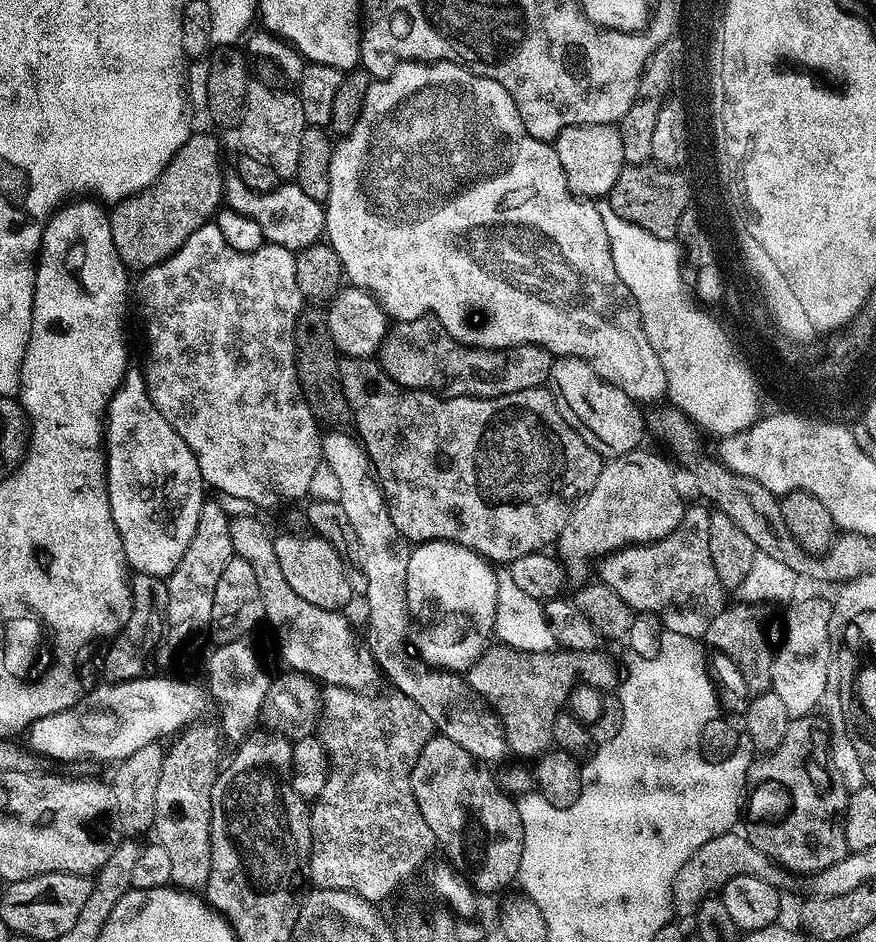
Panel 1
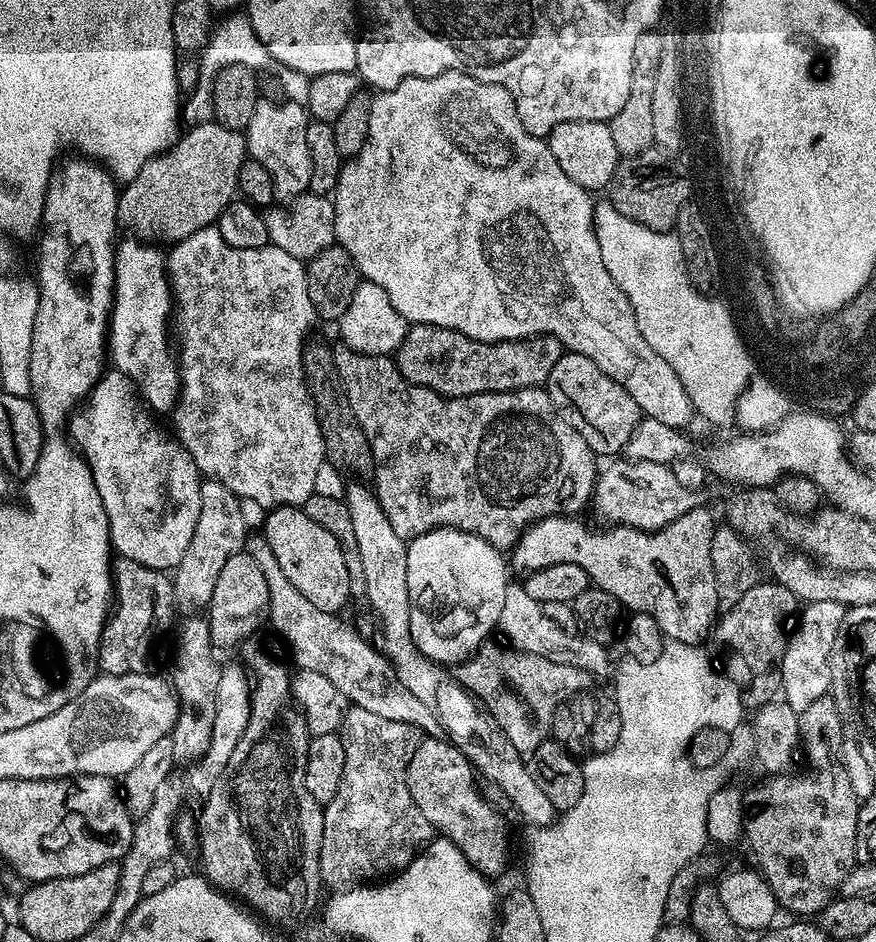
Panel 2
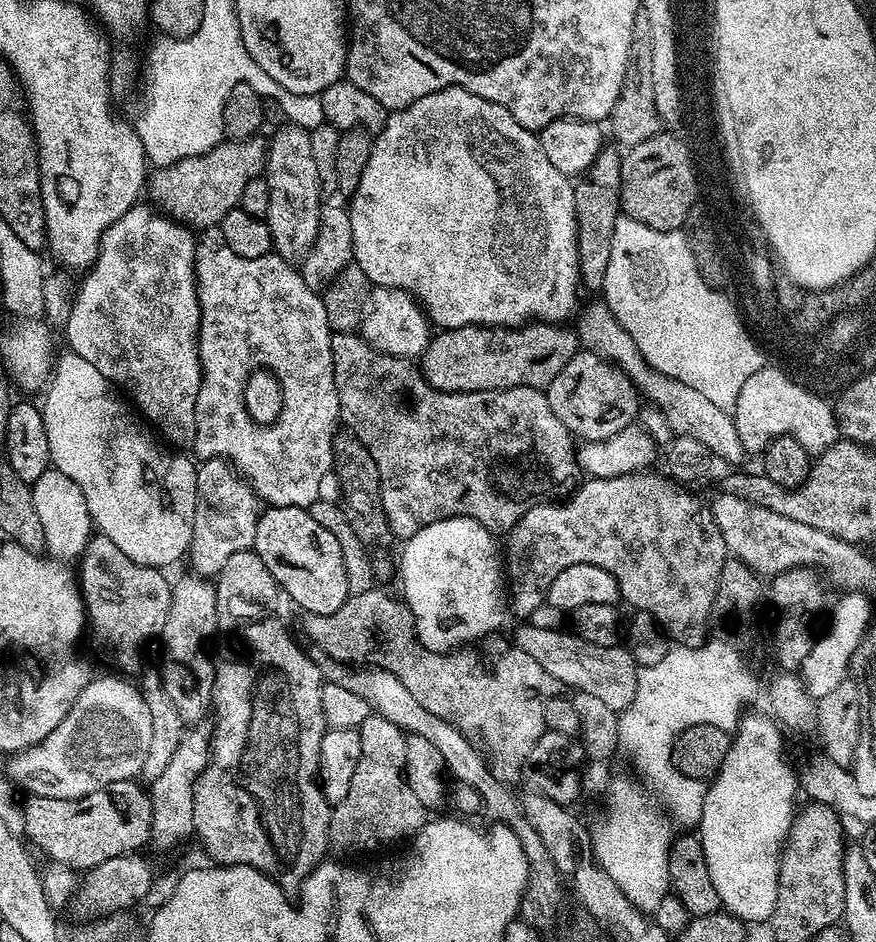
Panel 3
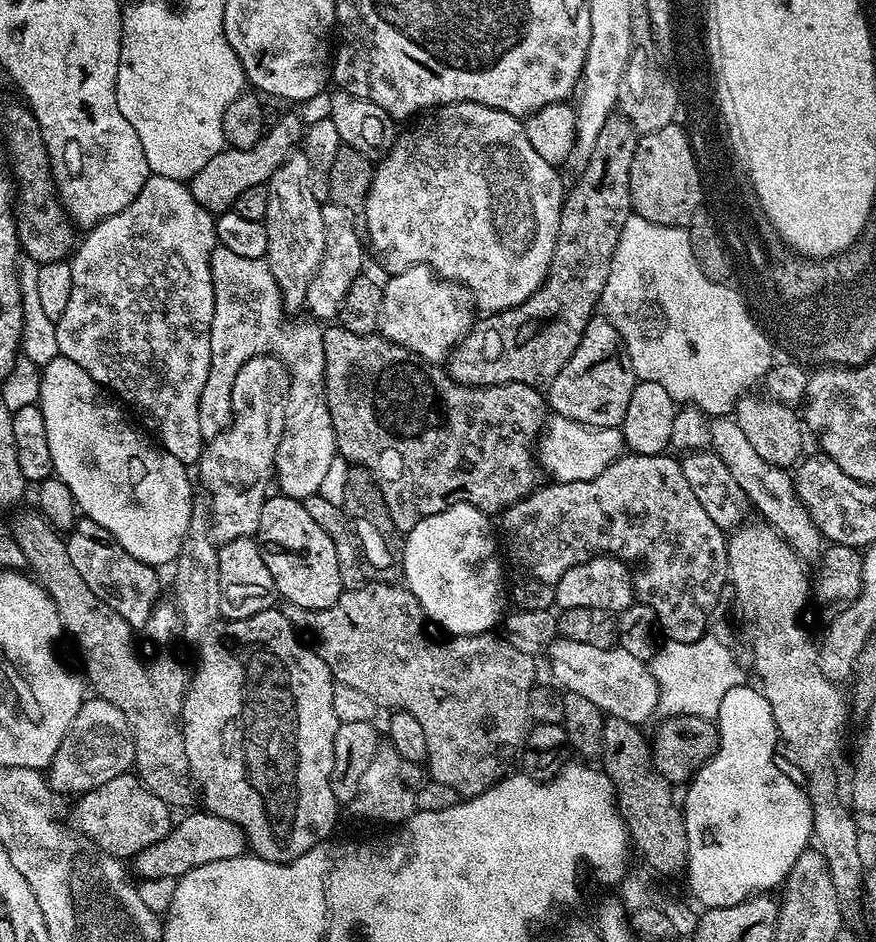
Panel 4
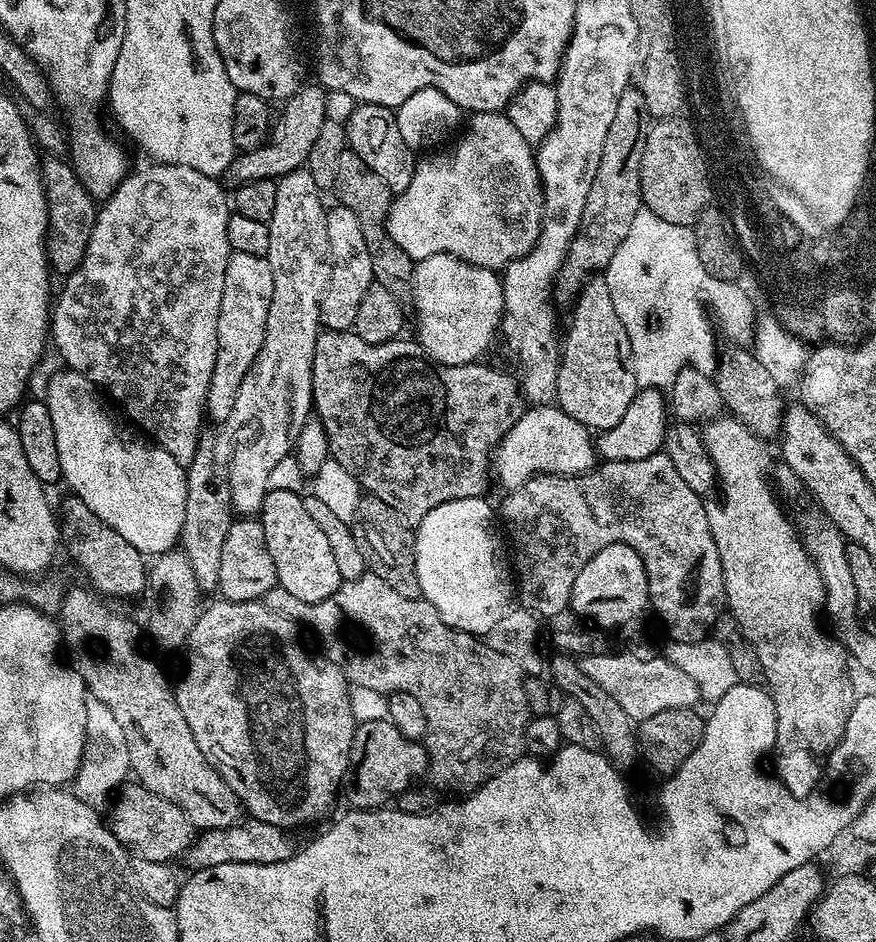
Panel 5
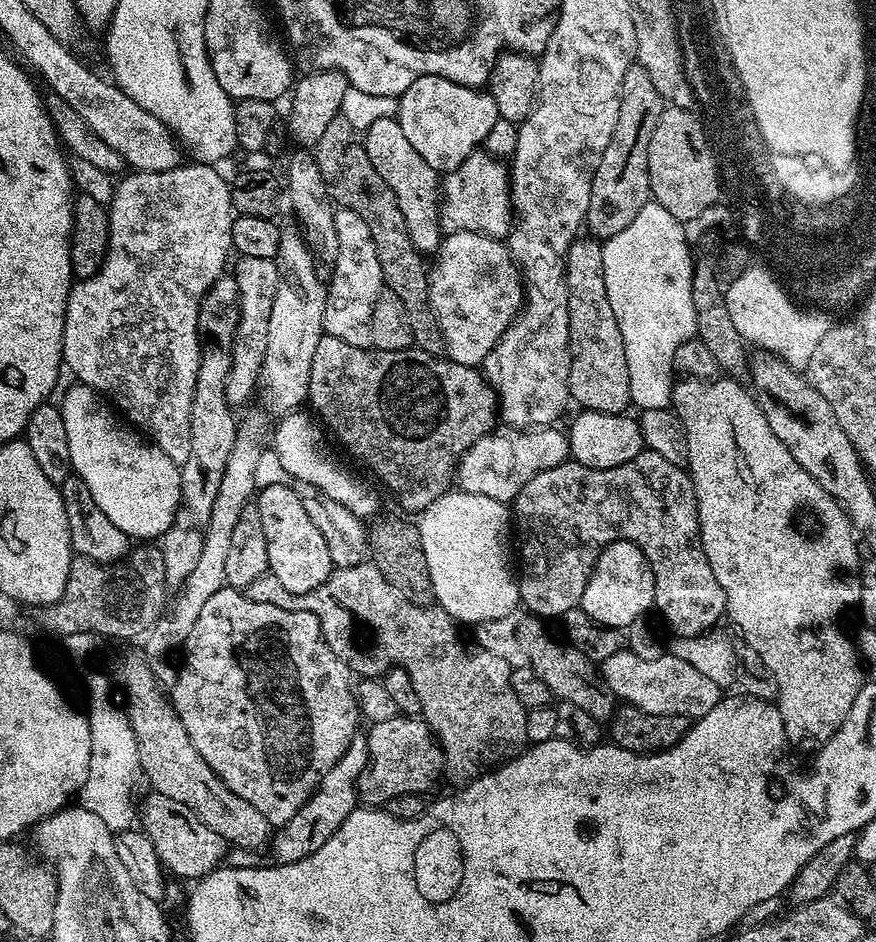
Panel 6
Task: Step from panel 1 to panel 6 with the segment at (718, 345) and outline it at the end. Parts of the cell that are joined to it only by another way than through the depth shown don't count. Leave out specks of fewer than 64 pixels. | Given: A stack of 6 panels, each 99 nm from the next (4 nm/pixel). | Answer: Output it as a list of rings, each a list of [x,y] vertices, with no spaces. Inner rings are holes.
[[[649,202],[638,210],[638,215],[634,217],[634,222],[626,226],[618,234],[614,234],[609,240],[602,244],[602,270],[606,278],[606,298],[610,298],[610,306],[614,310],[614,318],[618,318],[618,330],[622,330],[622,346],[626,346],[626,370],[630,370],[630,398],[632,404],[640,410],[662,410],[672,404],[672,385],[674,383],[674,354],[682,342],[693,339],[696,336],[696,315],[694,314],[694,298],[692,297],[692,270],[694,259],[692,260],[692,248],[688,245],[688,236],[684,233],[685,225],[670,214],[662,205]]]

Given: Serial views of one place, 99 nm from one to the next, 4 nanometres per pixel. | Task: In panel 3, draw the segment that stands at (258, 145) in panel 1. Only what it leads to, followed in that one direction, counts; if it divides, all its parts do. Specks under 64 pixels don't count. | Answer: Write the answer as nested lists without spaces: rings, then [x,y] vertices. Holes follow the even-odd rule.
[[[291,122],[285,124],[266,144],[266,179],[270,186],[270,210],[266,219],[273,249],[285,258],[300,258],[312,247],[319,232],[322,168],[314,158],[311,131]]]

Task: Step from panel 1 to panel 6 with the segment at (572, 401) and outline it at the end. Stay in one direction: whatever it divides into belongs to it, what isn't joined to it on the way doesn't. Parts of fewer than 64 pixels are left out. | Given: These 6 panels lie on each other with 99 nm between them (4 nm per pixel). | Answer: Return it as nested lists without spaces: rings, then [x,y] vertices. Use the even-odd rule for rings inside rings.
[[[581,235],[570,246],[564,259],[564,277],[568,291],[568,313],[570,314],[570,382],[568,395],[573,401],[580,403],[581,409],[609,412],[618,415],[625,411],[624,407],[632,404],[630,398],[630,370],[626,370],[626,346],[622,346],[622,330],[618,330],[618,318],[614,318],[614,310],[610,306],[610,298],[606,298],[606,278],[602,270],[602,244],[591,235]]]

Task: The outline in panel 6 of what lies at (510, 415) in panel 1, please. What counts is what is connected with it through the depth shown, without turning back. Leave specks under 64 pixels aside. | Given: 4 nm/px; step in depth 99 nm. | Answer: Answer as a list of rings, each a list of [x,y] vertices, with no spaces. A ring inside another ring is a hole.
[[[329,335],[323,336],[314,350],[314,362],[310,362],[310,386],[308,387],[307,403],[312,404],[311,411],[322,421],[323,427],[333,437],[340,439],[340,444],[356,460],[361,460],[386,487],[392,491],[392,496],[408,512],[419,514],[430,502],[434,502],[443,492],[453,487],[456,467],[461,456],[472,443],[478,442],[488,432],[493,431],[498,420],[498,401],[495,392],[484,379],[484,373],[479,367],[470,364],[459,364],[445,358],[443,355],[432,356],[415,346],[406,350],[377,350],[373,347],[359,348]]]

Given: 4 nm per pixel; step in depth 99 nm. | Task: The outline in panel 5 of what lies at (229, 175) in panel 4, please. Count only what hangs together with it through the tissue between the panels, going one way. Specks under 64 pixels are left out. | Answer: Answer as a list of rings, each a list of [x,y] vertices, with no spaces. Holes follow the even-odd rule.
[[[305,83],[294,95],[283,101],[284,113],[278,116],[268,137],[268,143],[263,144],[253,152],[240,152],[230,165],[230,176],[236,182],[246,180],[274,180],[290,174],[296,168],[307,165],[308,155],[319,131],[322,130],[327,114],[326,92],[319,83]]]

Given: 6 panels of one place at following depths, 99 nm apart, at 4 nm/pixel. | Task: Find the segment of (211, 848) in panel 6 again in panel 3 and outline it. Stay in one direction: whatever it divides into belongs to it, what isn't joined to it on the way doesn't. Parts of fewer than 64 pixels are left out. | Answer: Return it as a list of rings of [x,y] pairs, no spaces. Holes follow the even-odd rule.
[[[135,779],[118,781],[114,785],[116,804],[112,801],[111,791],[90,793],[80,800],[59,800],[58,798],[38,797],[29,795],[28,801],[22,804],[22,820],[24,816],[24,832],[28,840],[44,856],[49,856],[56,866],[69,870],[87,870],[96,868],[110,858],[136,854],[140,847],[152,839],[152,798],[147,791],[139,788]]]

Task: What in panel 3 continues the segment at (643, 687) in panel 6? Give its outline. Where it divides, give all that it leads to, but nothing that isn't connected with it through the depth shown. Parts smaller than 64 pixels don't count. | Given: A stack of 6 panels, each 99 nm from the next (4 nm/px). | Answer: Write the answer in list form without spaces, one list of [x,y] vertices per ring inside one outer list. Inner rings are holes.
[[[530,622],[524,624],[514,635],[514,642],[561,685],[572,687],[576,692],[594,694],[594,698],[606,702],[610,710],[621,713],[634,702],[638,665],[628,653],[627,647],[603,648],[586,642],[568,630],[542,630]]]

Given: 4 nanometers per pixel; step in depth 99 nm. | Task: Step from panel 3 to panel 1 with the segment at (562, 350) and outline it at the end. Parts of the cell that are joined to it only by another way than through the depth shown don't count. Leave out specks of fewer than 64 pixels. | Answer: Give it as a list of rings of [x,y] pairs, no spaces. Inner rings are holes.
[[[429,314],[393,323],[380,343],[378,363],[403,388],[427,390],[445,396],[505,396],[548,384],[554,357],[537,344],[509,348],[469,348],[460,344]]]

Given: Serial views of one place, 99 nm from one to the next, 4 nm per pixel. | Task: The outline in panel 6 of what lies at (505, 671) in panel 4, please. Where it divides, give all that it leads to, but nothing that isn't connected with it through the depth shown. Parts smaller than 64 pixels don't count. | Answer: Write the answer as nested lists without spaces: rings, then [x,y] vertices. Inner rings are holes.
[[[361,562],[353,568],[336,568],[332,573],[332,577],[326,582],[322,582],[322,586],[318,586],[318,590],[310,590],[306,594],[294,594],[290,590],[286,590],[286,586],[282,586],[282,582],[278,582],[278,578],[274,578],[271,574],[258,578],[255,582],[250,582],[250,586],[246,589],[246,595],[250,598],[250,602],[266,602],[266,606],[278,606],[278,610],[290,610],[291,612],[309,612],[320,619],[320,628],[324,632],[324,640],[330,646],[330,650],[334,650],[334,654],[338,654],[338,658],[342,658],[342,662],[346,662],[353,673],[360,678],[380,678],[389,668],[401,668],[406,670],[406,674],[410,674],[410,682],[414,682],[414,690],[418,690],[418,702],[422,719],[429,728],[432,729],[432,735],[440,741],[440,748],[444,752],[445,769],[459,782],[467,782],[476,779],[477,776],[483,776],[485,772],[499,768],[500,765],[508,763],[514,757],[520,755],[528,744],[526,738],[526,714],[528,709],[522,706],[522,702],[518,702],[518,694],[514,694],[514,686],[512,685],[512,667],[502,658],[498,658],[498,654],[490,654],[490,650],[486,650],[482,646],[478,646],[475,642],[464,641],[461,625],[452,619],[452,616],[446,609],[439,606],[429,606],[423,608],[414,602],[410,602],[406,598],[402,598],[402,594],[398,594],[398,590],[394,590],[394,586],[390,586],[390,582],[384,580],[384,575],[371,562]]]

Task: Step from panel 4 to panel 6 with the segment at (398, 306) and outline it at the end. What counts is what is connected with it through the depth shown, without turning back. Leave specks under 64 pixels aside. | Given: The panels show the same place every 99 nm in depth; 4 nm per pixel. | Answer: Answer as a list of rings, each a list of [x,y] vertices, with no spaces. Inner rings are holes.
[[[450,232],[441,239],[439,248],[434,253],[434,259],[428,268],[428,305],[432,308],[432,313],[436,315],[438,326],[442,330],[444,339],[444,352],[447,359],[458,362],[459,364],[470,364],[473,366],[483,365],[486,354],[494,350],[498,338],[503,332],[511,326],[512,321],[516,319],[524,302],[524,281],[520,274],[520,269],[516,267],[511,252],[508,251],[508,245],[503,239],[494,236],[483,236],[477,232]]]

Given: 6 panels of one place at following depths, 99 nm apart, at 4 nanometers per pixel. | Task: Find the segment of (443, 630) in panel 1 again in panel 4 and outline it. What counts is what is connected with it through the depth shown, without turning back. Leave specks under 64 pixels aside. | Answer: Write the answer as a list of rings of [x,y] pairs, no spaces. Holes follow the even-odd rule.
[[[455,504],[438,514],[422,518],[422,522],[418,522],[418,526],[405,535],[403,583],[414,594],[414,598],[418,598],[425,617],[433,625],[436,623],[438,627],[445,628],[448,636],[492,632],[495,624],[497,627],[501,623],[505,611],[504,600],[506,604],[506,568],[498,551],[498,536],[493,521],[491,524],[488,520],[491,520],[489,513],[469,504]]]

